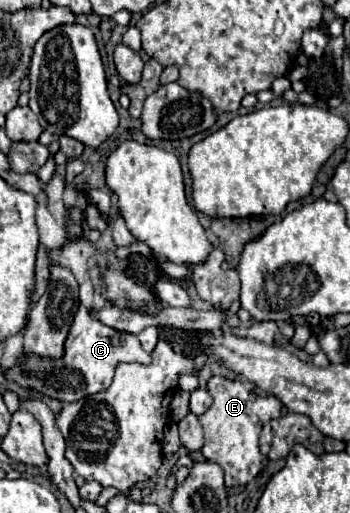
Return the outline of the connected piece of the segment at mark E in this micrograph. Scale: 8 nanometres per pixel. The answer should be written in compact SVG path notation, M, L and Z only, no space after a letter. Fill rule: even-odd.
M213 376L207 382L207 390L213 396L213 406L199 416L199 422L205 432L205 444L201 454L205 460L215 462L225 472L227 486L249 484L267 464L267 458L259 450L259 432L261 425L281 417L282 403L274 396L261 397L251 392L251 384L245 380L229 380Z

